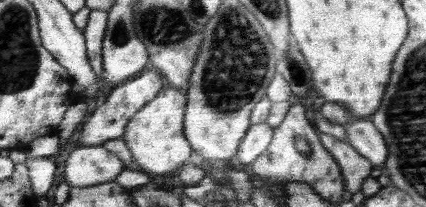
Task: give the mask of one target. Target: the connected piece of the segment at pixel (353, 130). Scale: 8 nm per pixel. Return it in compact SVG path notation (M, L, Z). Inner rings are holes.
M355 118L346 128L346 141L367 158L373 167L383 168L389 157L389 148L383 134L379 133L372 120Z

